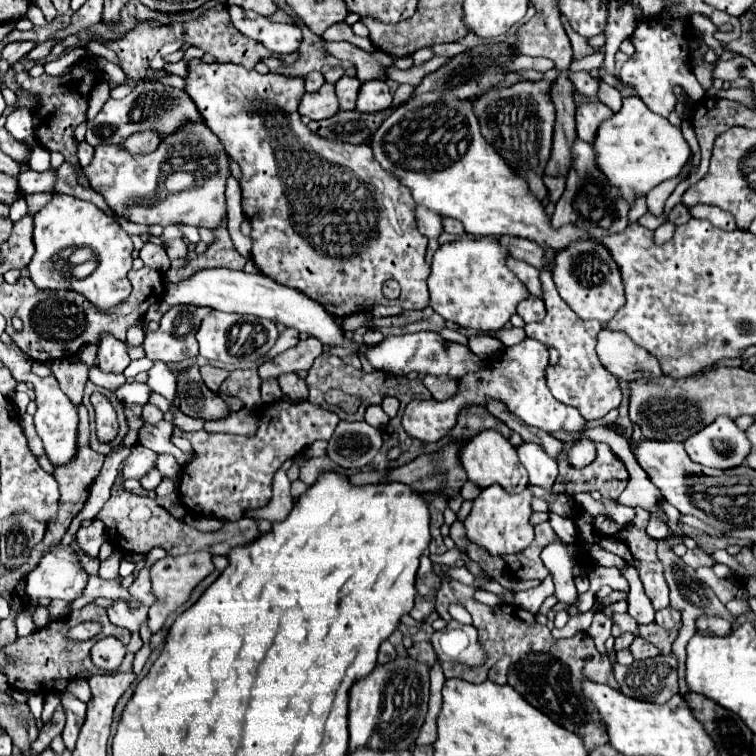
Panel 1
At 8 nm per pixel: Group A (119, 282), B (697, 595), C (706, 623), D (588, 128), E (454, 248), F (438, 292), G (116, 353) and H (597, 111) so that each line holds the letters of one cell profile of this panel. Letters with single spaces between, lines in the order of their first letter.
A
B
C
D H
E F
G

